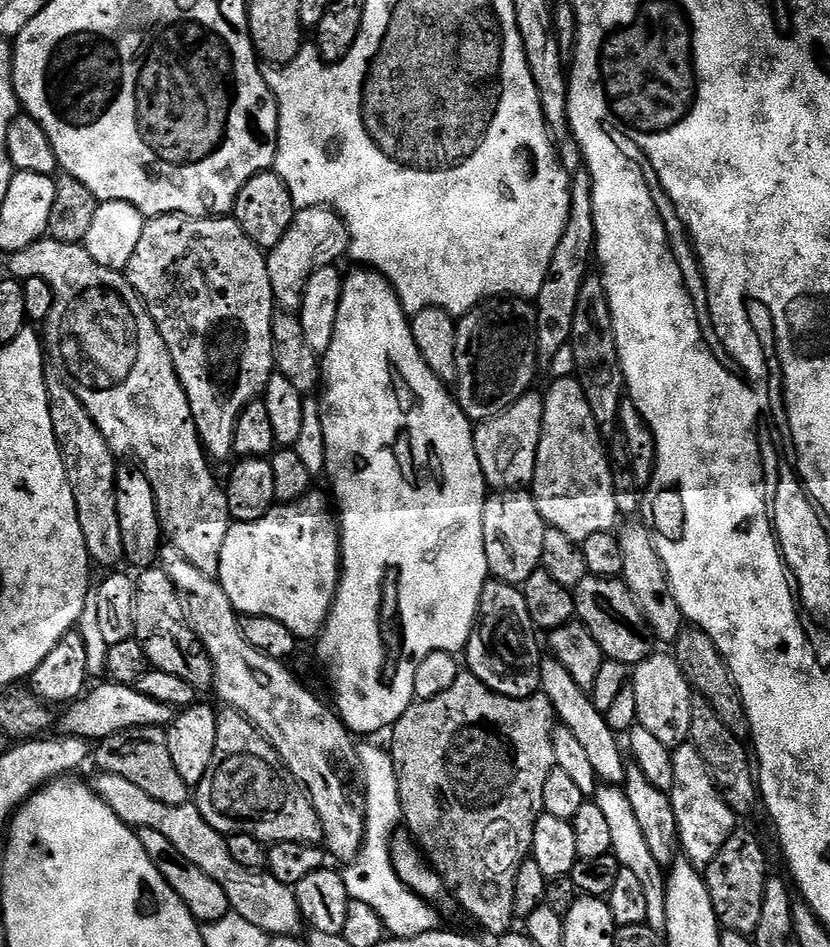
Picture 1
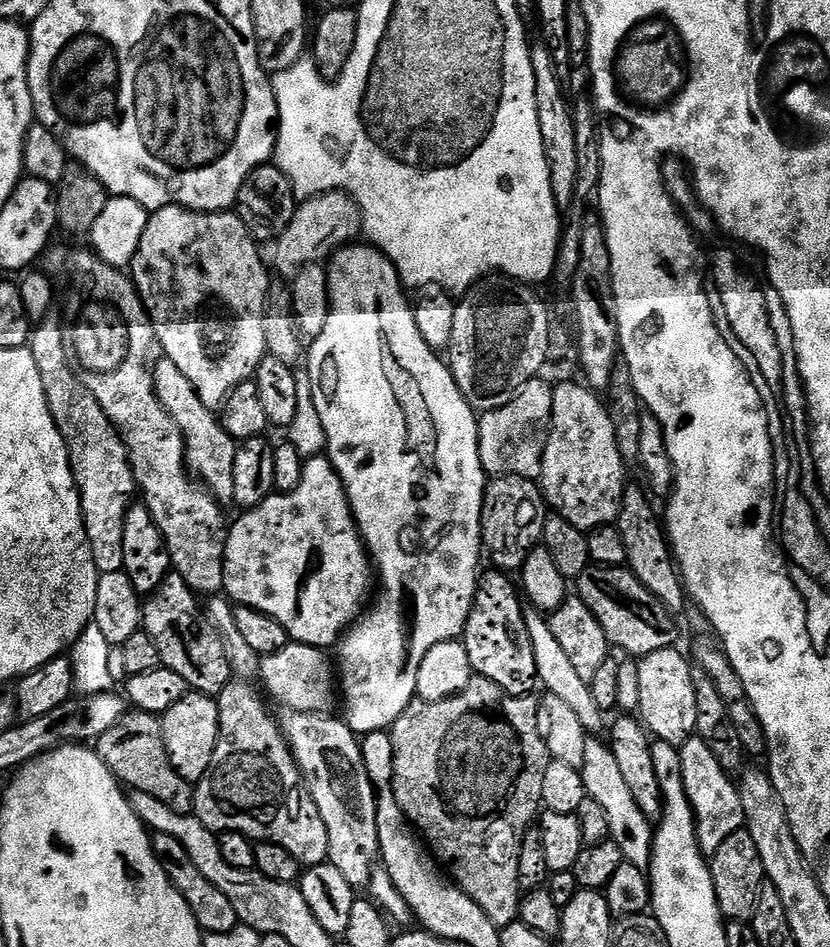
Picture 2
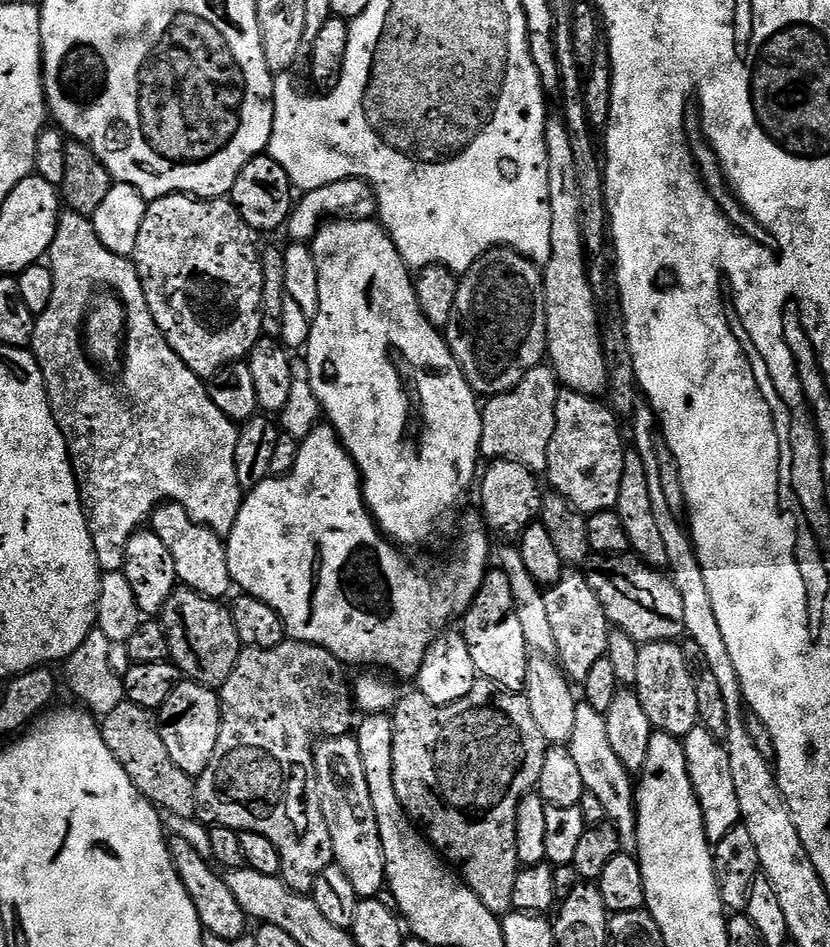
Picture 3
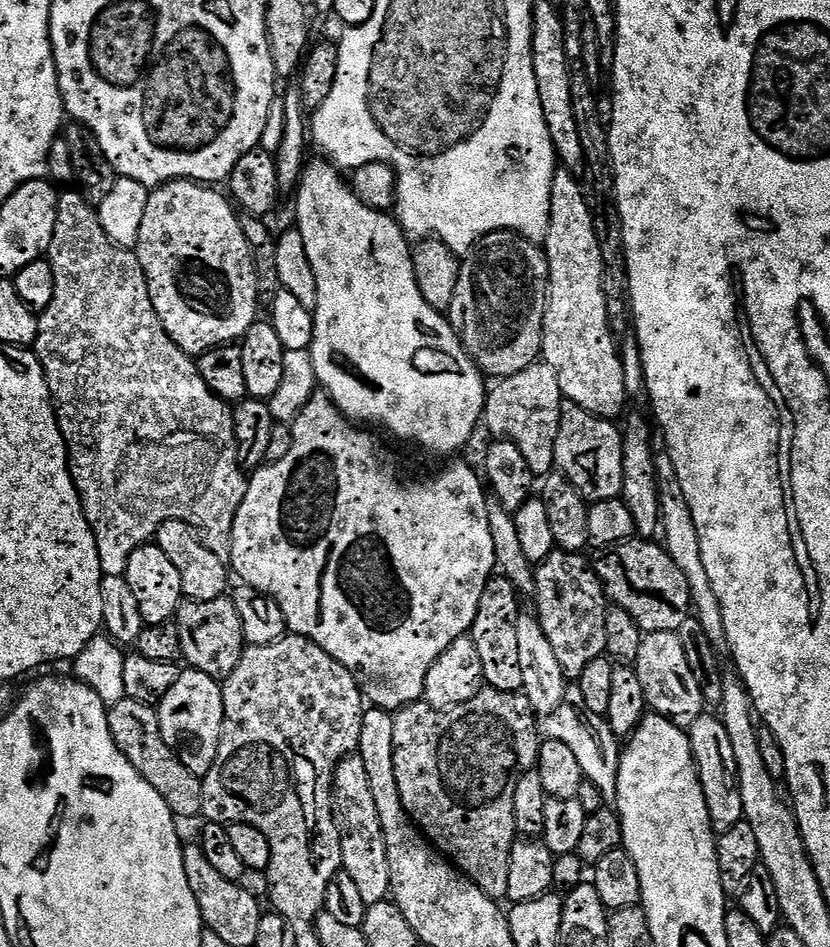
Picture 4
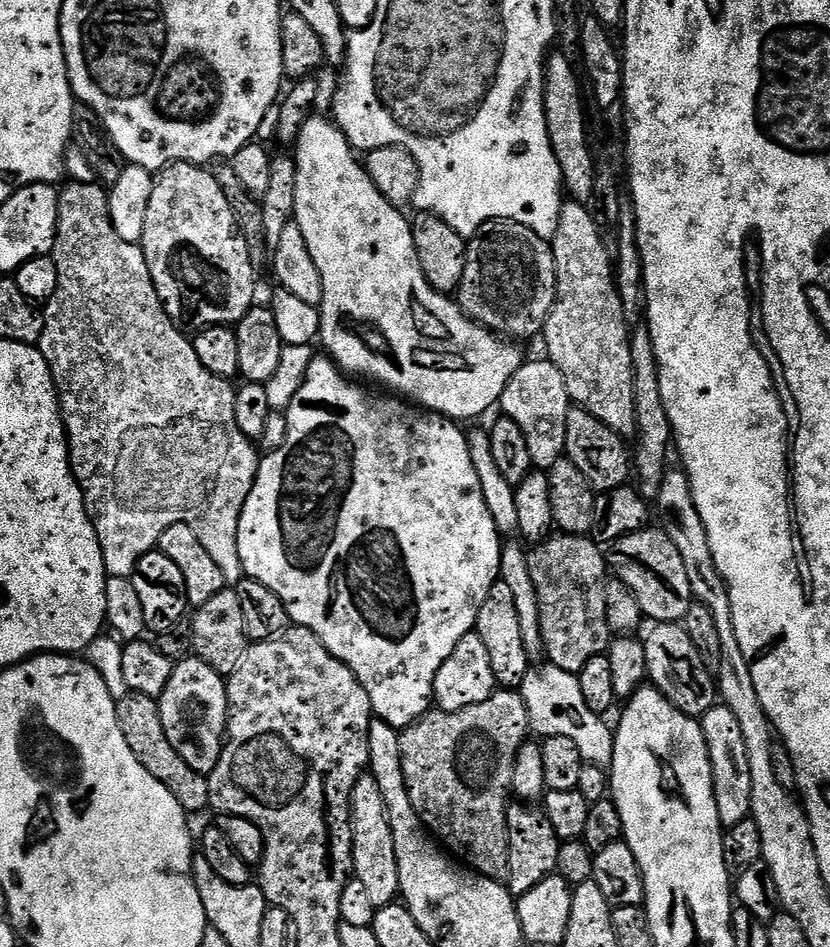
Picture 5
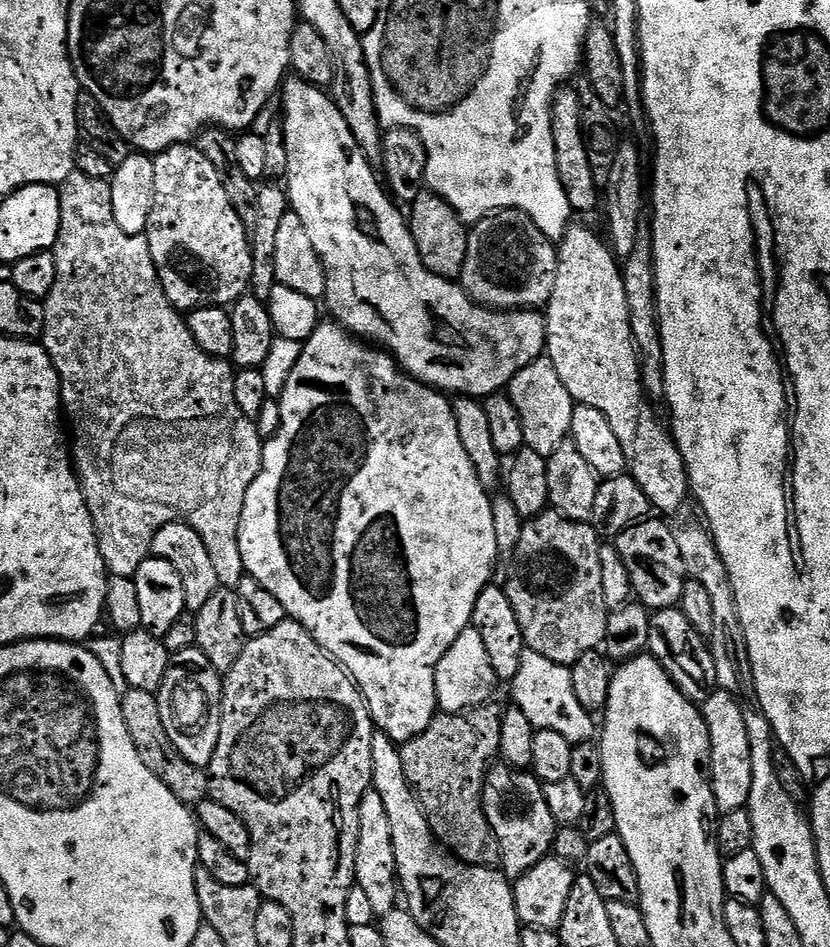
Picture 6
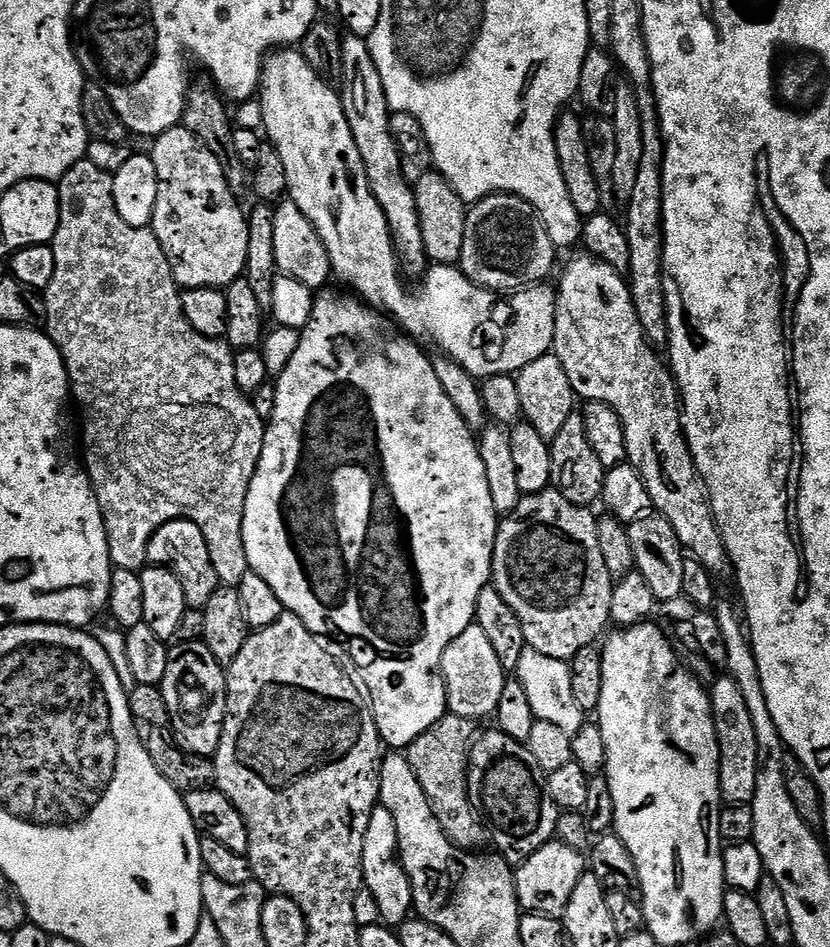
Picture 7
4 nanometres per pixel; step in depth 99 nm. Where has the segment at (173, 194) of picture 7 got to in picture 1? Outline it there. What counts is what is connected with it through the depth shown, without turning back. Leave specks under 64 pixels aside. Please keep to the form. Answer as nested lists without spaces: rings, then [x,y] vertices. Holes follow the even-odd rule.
[[[154,216],[145,223],[142,238],[138,238],[138,247],[134,250],[134,258],[130,258],[126,275],[132,289],[140,295],[140,300],[147,306],[148,312],[154,318],[166,346],[170,350],[170,358],[176,367],[178,378],[186,390],[186,398],[190,402],[192,417],[204,450],[213,461],[224,460],[233,455],[234,430],[244,407],[263,393],[266,382],[274,375],[276,359],[274,358],[274,342],[272,341],[272,318],[278,305],[270,290],[270,274],[268,273],[268,258],[238,226],[235,218],[209,218],[206,216]]]

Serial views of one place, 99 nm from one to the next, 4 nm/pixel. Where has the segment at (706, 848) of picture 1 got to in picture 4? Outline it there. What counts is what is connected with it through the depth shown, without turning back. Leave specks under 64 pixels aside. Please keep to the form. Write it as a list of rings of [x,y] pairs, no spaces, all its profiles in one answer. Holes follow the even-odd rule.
[[[716,714],[700,716],[695,722],[687,725],[686,731],[696,759],[696,769],[700,775],[700,785],[706,798],[706,810],[710,814],[713,833],[730,830],[730,826],[738,826],[738,822],[744,819],[734,742],[730,742],[730,734],[724,721]]]

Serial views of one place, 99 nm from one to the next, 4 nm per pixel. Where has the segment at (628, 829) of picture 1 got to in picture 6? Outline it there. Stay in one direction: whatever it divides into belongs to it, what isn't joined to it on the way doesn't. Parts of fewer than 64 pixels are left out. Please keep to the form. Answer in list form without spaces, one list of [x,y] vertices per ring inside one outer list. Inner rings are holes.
[[[526,650],[522,654],[522,666],[518,666],[518,674],[510,681],[515,707],[530,718],[533,728],[554,730],[554,734],[562,734],[571,744],[587,744],[597,735],[598,724],[593,713],[582,710],[578,698],[574,695],[571,667],[550,662],[550,658],[542,658],[542,654]]]

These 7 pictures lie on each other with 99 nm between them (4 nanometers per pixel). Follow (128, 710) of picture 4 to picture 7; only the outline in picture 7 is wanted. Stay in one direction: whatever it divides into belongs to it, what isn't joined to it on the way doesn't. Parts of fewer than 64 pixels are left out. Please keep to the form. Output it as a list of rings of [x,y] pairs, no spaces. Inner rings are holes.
[[[142,686],[128,693],[128,705],[132,721],[136,727],[138,738],[144,743],[154,766],[181,793],[191,792],[193,788],[206,788],[215,781],[216,765],[209,757],[199,756],[193,752],[185,752],[176,740],[176,732],[170,722],[170,714],[166,710],[164,696],[157,686]]]

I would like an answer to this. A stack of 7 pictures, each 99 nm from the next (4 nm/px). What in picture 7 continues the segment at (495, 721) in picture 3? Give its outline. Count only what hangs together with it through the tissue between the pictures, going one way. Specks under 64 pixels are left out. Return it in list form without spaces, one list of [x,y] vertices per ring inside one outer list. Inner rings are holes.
[[[445,714],[437,724],[426,734],[422,734],[406,749],[406,755],[430,806],[434,810],[434,818],[442,826],[445,834],[451,838],[452,843],[460,848],[469,850],[480,850],[486,844],[486,829],[479,816],[472,808],[472,803],[468,800],[468,752],[472,748],[472,742],[477,735],[478,728],[475,723],[461,716]]]

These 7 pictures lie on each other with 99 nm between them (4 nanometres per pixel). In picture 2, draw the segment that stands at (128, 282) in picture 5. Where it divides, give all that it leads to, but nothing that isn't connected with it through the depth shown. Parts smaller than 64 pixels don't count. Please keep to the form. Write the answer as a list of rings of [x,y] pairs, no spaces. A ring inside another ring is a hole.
[[[55,318],[39,321],[33,327],[30,347],[34,362],[38,362],[38,374],[42,374],[50,414],[68,447],[68,461],[80,490],[82,518],[96,568],[100,573],[121,571],[124,519],[133,503],[132,495],[138,492],[138,476],[132,471],[128,450],[102,406],[98,406],[98,398],[86,390],[79,375],[70,367],[61,321]],[[160,358],[157,364],[155,361],[152,368],[152,385],[156,387],[156,396],[162,406],[168,411],[170,418],[174,418],[178,430],[184,435],[184,458],[187,467],[199,477],[203,487],[207,488],[221,505],[231,505],[234,501],[234,458],[237,441],[233,440],[230,434],[226,434],[217,413],[206,407],[202,398],[198,398],[186,374],[182,374],[182,370],[174,366],[174,362],[167,358]]]

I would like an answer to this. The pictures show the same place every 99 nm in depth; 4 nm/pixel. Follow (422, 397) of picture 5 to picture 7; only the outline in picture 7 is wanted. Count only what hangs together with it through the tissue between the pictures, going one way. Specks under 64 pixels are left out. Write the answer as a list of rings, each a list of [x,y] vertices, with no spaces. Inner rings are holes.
[[[276,50],[265,59],[264,70],[258,89],[258,99],[262,108],[262,118],[264,119],[262,127],[263,135],[266,137],[267,143],[278,150],[278,158],[282,158],[282,166],[286,166],[288,196],[296,203],[298,210],[302,210],[302,214],[306,214],[306,218],[310,218],[314,230],[318,230],[318,238],[322,238],[322,242],[326,246],[326,254],[332,263],[333,277],[337,281],[340,279],[345,284],[345,286],[343,285],[345,289],[351,290],[365,304],[387,314],[409,336],[421,338],[420,336],[425,335],[428,339],[432,340],[433,346],[437,348],[435,350],[437,353],[448,356],[458,366],[462,366],[469,375],[477,378],[519,374],[526,366],[530,366],[530,362],[549,355],[553,351],[552,343],[554,342],[557,289],[555,287],[547,288],[549,286],[547,283],[541,282],[531,288],[521,288],[518,292],[501,294],[491,292],[488,288],[478,287],[470,277],[460,271],[459,267],[451,264],[432,264],[422,277],[424,285],[417,292],[411,292],[410,289],[404,288],[406,280],[400,271],[400,264],[396,260],[396,251],[392,245],[392,235],[388,229],[386,218],[382,214],[382,206],[378,206],[378,202],[370,190],[370,182],[366,178],[366,170],[362,166],[362,154],[358,154],[358,146],[354,146],[354,134],[350,134],[350,122],[346,122],[346,114],[340,101],[340,93],[329,81],[323,80],[314,71],[310,64],[306,62],[306,58],[301,52],[298,50]]]

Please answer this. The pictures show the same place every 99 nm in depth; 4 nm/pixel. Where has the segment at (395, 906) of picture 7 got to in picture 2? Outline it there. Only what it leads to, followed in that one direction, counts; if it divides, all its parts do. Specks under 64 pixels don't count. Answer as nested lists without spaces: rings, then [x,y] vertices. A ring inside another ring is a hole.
[[[285,711],[285,716],[279,717],[278,723],[288,739],[288,747],[292,749],[292,756],[296,765],[304,775],[304,782],[308,792],[314,798],[314,806],[318,806],[318,814],[322,814],[322,822],[326,822],[328,835],[328,859],[350,882],[350,886],[357,890],[367,889],[372,880],[373,872],[377,871],[380,859],[378,846],[378,818],[376,817],[376,794],[370,782],[370,774],[366,774],[366,766],[362,762],[362,750],[357,733],[349,730],[343,719],[335,720],[335,715],[323,712]]]

